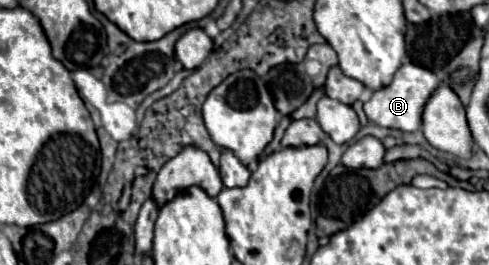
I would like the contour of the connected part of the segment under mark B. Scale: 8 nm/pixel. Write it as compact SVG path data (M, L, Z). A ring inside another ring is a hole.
M404 63L398 69L398 73L394 73L394 79L386 89L378 89L372 93L372 97L364 103L364 113L378 127L392 127L392 129L400 129L400 131L418 131L422 107L436 87L438 87L438 79L432 71L418 67L414 63Z

